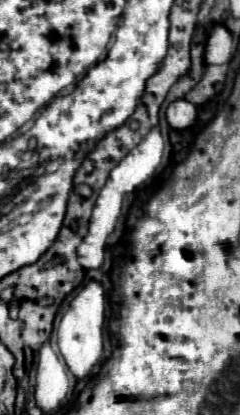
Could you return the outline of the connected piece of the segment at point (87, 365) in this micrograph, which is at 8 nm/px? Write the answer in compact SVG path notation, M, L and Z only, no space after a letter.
M89 281L77 297L71 301L69 311L63 315L59 323L59 351L69 367L69 371L81 379L91 373L93 365L103 355L103 323L105 323L105 295L103 287L97 281Z

